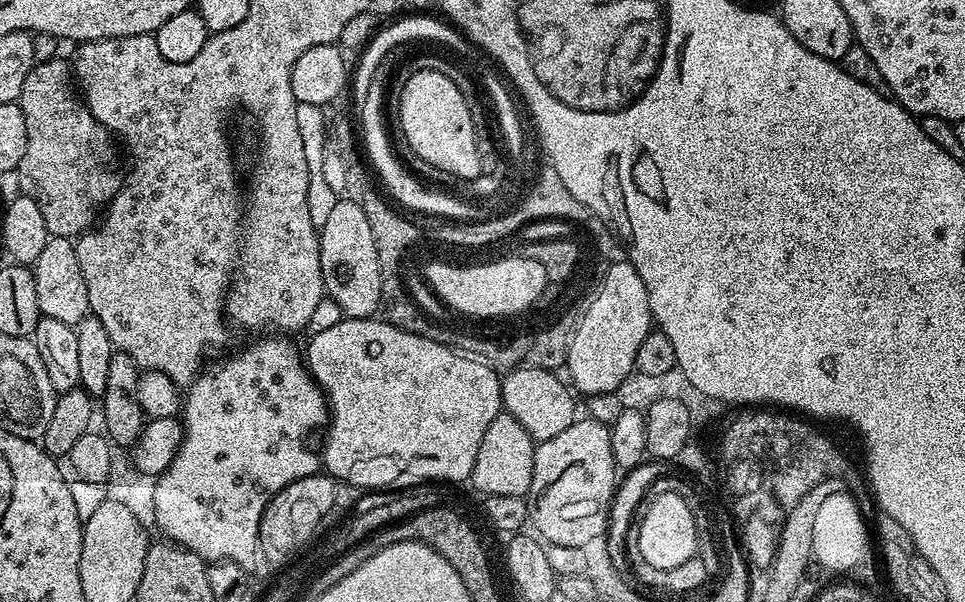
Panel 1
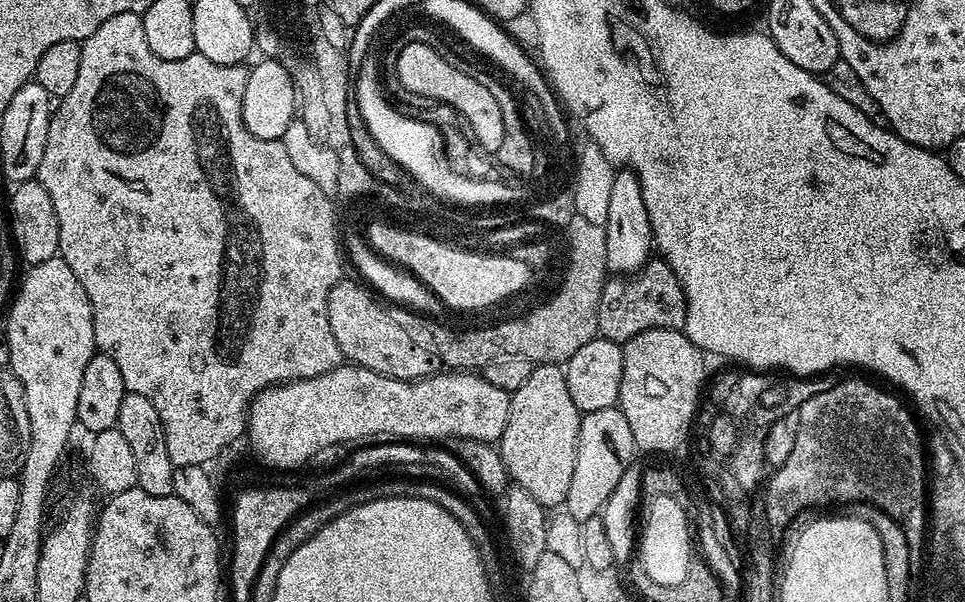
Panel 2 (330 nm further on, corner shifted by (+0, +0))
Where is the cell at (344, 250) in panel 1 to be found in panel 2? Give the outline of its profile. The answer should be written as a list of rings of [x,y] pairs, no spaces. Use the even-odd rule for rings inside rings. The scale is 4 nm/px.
[[[341,280],[327,299],[330,330],[339,344],[341,357],[364,369],[399,380],[421,380],[435,375],[440,368],[438,358],[417,346],[410,337],[409,327],[384,308],[384,304],[365,285],[359,285]]]

